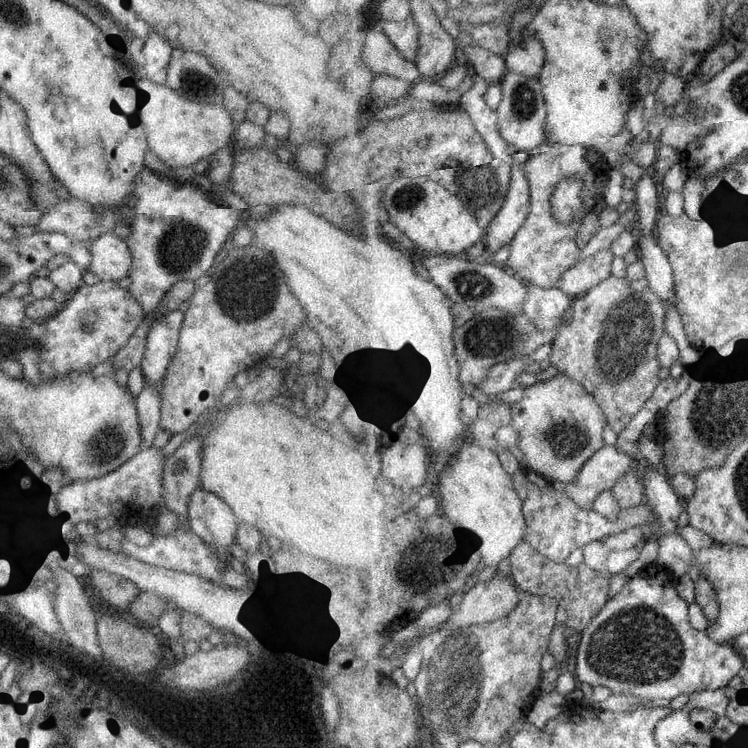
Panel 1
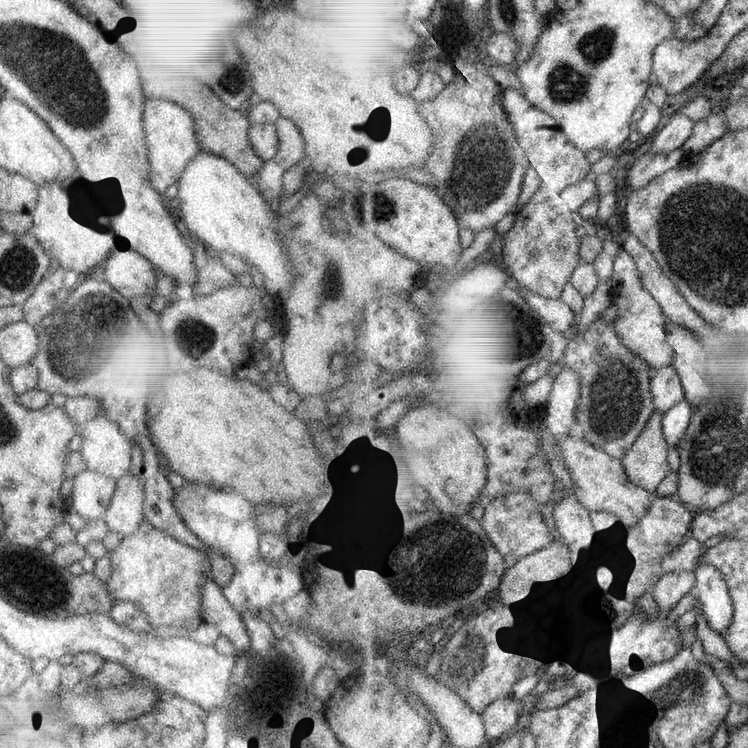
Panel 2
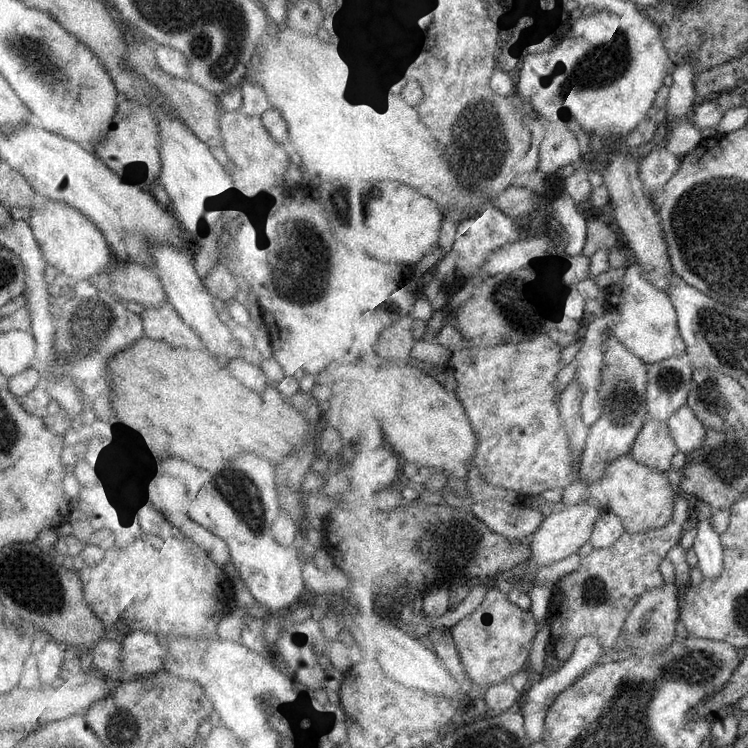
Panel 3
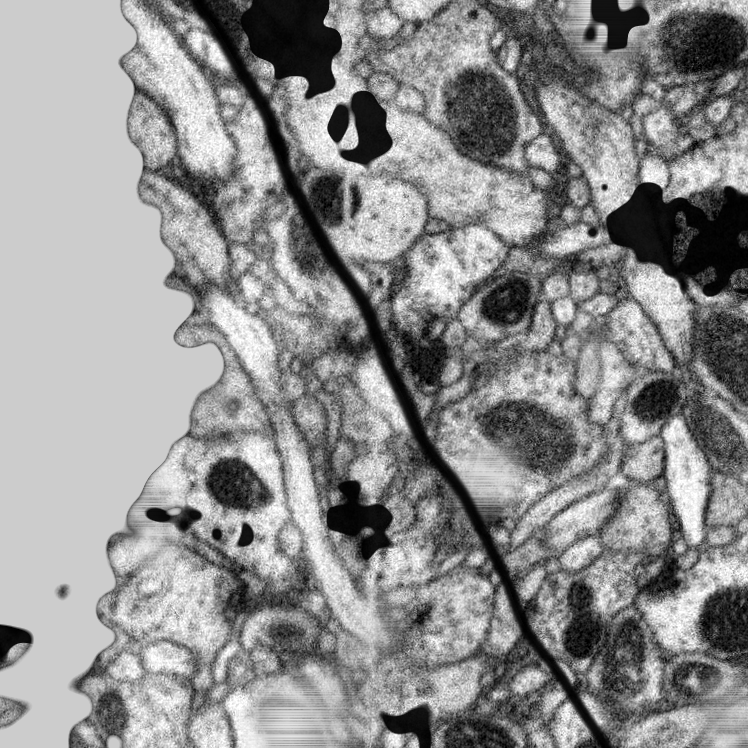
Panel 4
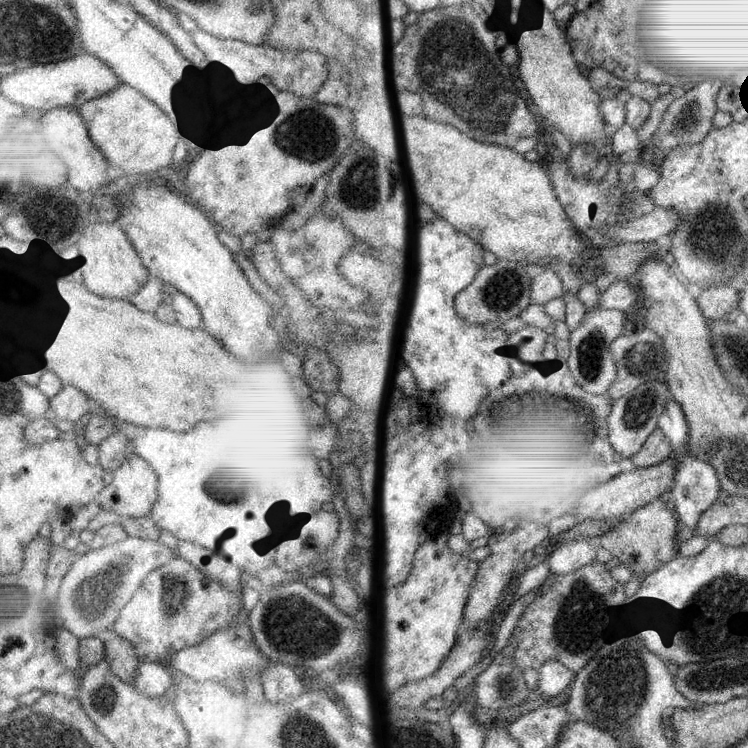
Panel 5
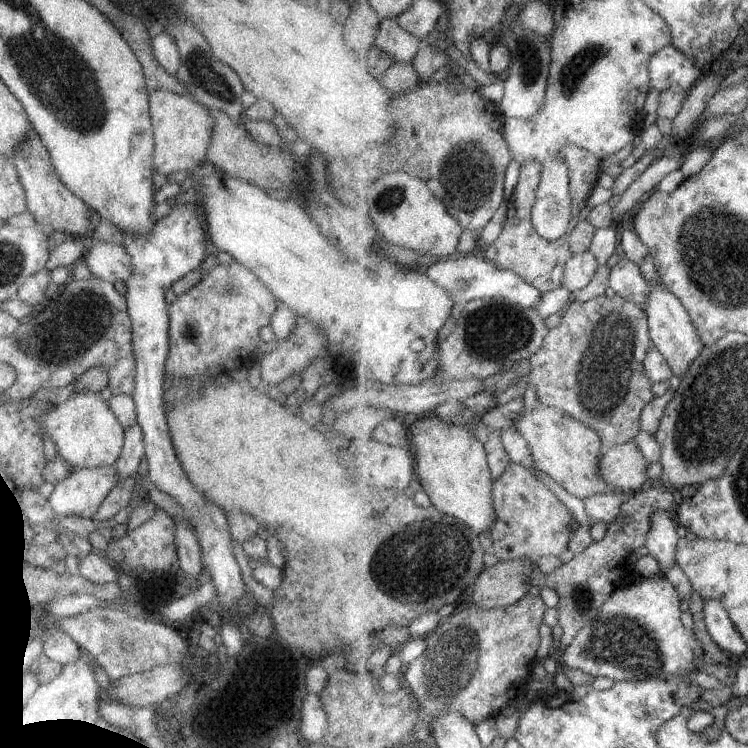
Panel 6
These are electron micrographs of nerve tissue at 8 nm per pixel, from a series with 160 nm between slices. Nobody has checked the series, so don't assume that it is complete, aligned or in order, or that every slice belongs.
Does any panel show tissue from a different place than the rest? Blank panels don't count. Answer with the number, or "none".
none

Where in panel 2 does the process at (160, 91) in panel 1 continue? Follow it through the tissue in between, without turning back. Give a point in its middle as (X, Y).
(170, 143)

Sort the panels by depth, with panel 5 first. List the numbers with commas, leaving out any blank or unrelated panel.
5, 4, 3, 2, 6, 1

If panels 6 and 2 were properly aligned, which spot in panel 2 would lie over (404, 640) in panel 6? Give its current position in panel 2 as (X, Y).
(410, 647)

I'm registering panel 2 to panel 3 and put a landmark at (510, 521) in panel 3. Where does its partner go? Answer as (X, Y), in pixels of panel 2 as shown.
(510, 535)

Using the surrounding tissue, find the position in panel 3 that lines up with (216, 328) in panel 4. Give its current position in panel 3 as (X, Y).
(201, 340)

